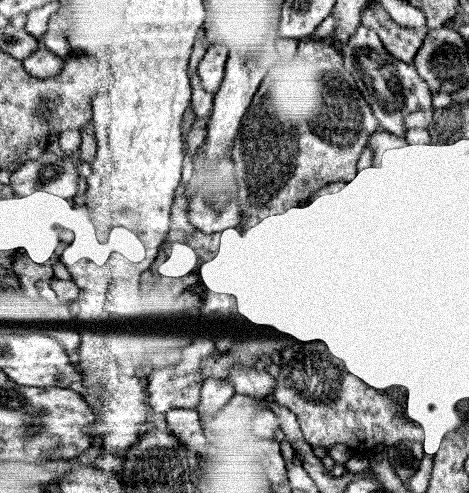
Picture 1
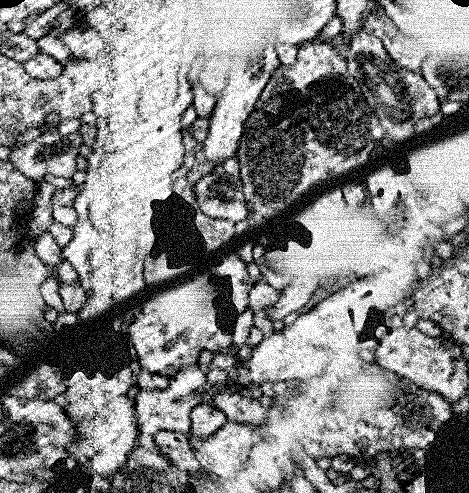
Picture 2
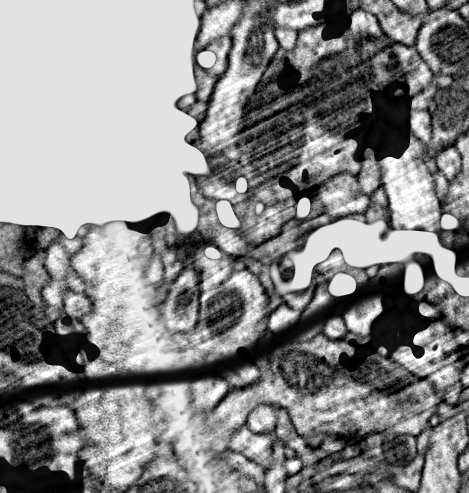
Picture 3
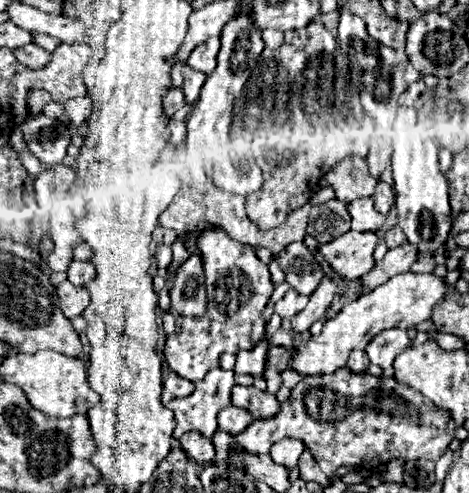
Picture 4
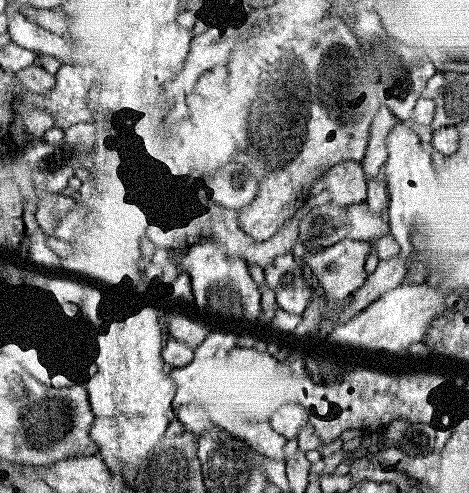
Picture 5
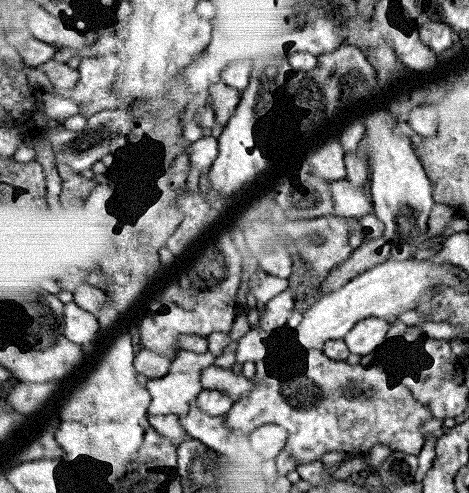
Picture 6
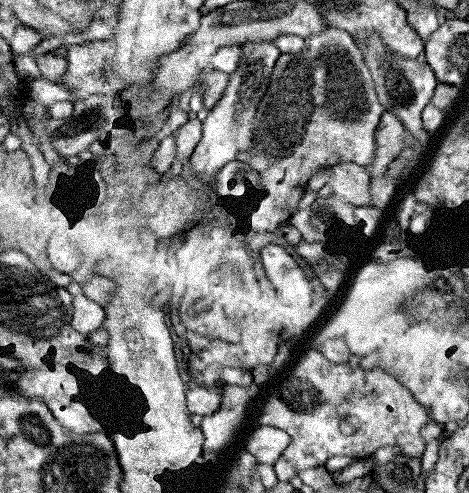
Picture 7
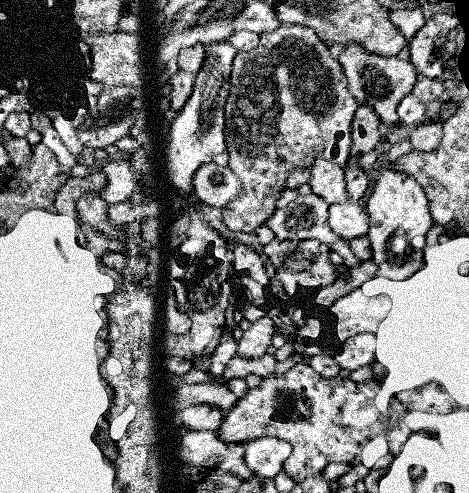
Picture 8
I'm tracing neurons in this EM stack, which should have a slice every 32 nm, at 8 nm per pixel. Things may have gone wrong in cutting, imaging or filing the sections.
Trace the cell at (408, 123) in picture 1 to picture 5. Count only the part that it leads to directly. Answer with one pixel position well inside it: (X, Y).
(438, 82)

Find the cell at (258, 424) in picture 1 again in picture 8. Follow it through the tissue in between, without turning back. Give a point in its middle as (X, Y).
(266, 455)

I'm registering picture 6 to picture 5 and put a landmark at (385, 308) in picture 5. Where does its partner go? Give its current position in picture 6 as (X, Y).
(371, 279)

